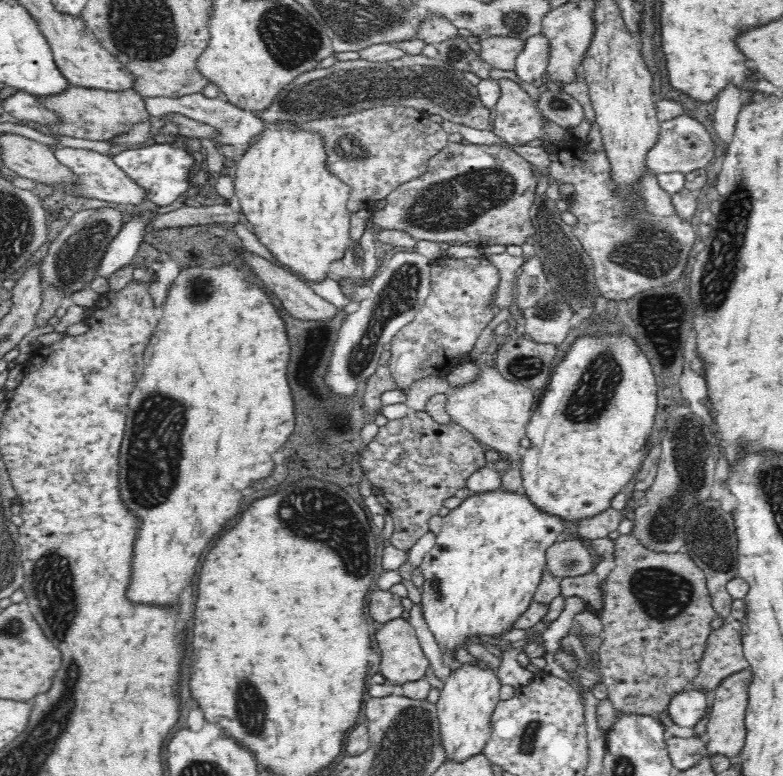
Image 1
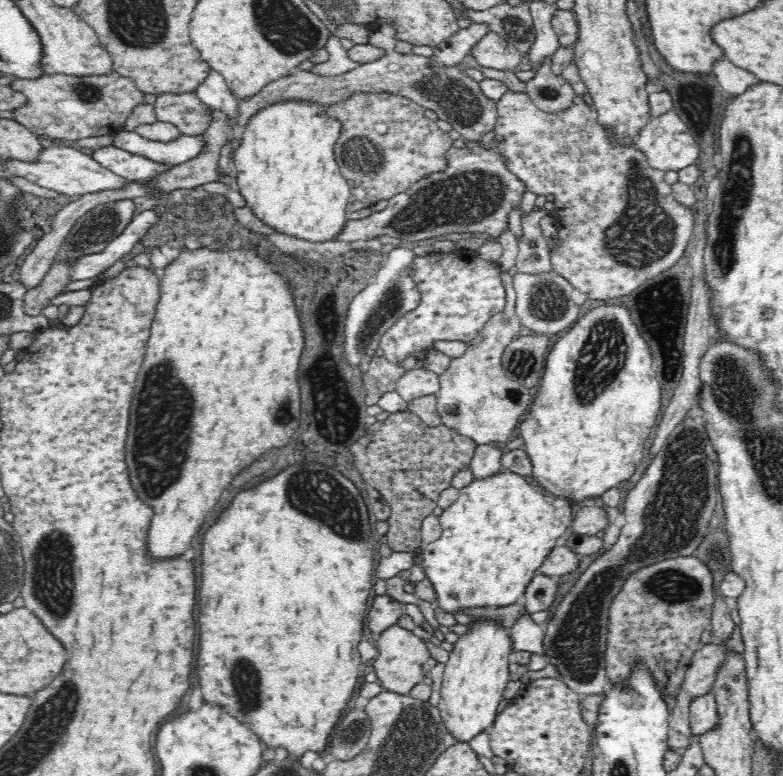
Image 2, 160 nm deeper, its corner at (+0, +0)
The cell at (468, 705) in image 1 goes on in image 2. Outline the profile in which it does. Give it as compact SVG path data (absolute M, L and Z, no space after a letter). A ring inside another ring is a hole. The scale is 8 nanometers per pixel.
M482 616L470 624L466 624L468 630L458 635L453 648L448 652L448 661L444 665L444 674L441 686L441 699L437 707L440 709L442 721L454 739L462 743L468 743L475 735L488 730L495 722L498 714L498 706L502 702L502 694L506 690L509 681L508 664L512 661L513 640L508 628L495 618Z

